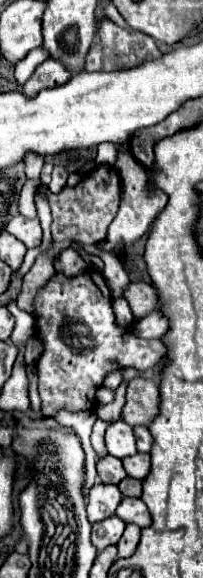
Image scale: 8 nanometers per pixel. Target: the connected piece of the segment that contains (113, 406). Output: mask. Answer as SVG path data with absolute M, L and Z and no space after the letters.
M123 381L115 391L115 398L113 402L99 406L96 410L98 418L107 422L116 421L120 418L122 408L126 401L126 387L128 382Z

